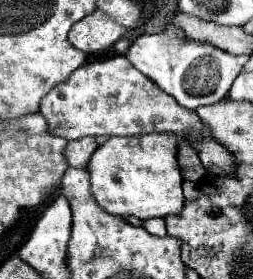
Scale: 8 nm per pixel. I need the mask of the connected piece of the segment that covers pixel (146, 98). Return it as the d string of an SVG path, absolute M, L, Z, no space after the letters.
M125 56L83 64L69 80L43 98L39 112L45 116L49 132L67 140L85 136L143 136L151 132L173 132L179 136L185 132L199 132L213 138L211 130L195 112L179 106L177 100L157 88L155 82L151 84L151 80L133 68Z

